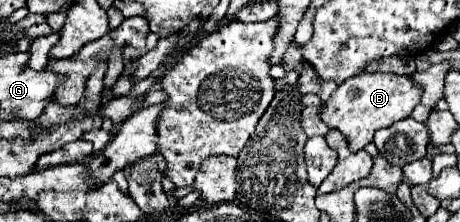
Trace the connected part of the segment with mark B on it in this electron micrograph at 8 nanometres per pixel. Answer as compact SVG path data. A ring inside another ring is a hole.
M365 72L349 78L333 92L333 96L325 102L325 108L321 110L321 118L329 128L341 130L349 140L349 148L357 152L369 142L373 142L375 130L387 128L403 118L409 118L413 108L421 102L421 94L423 88L411 76L389 72Z

